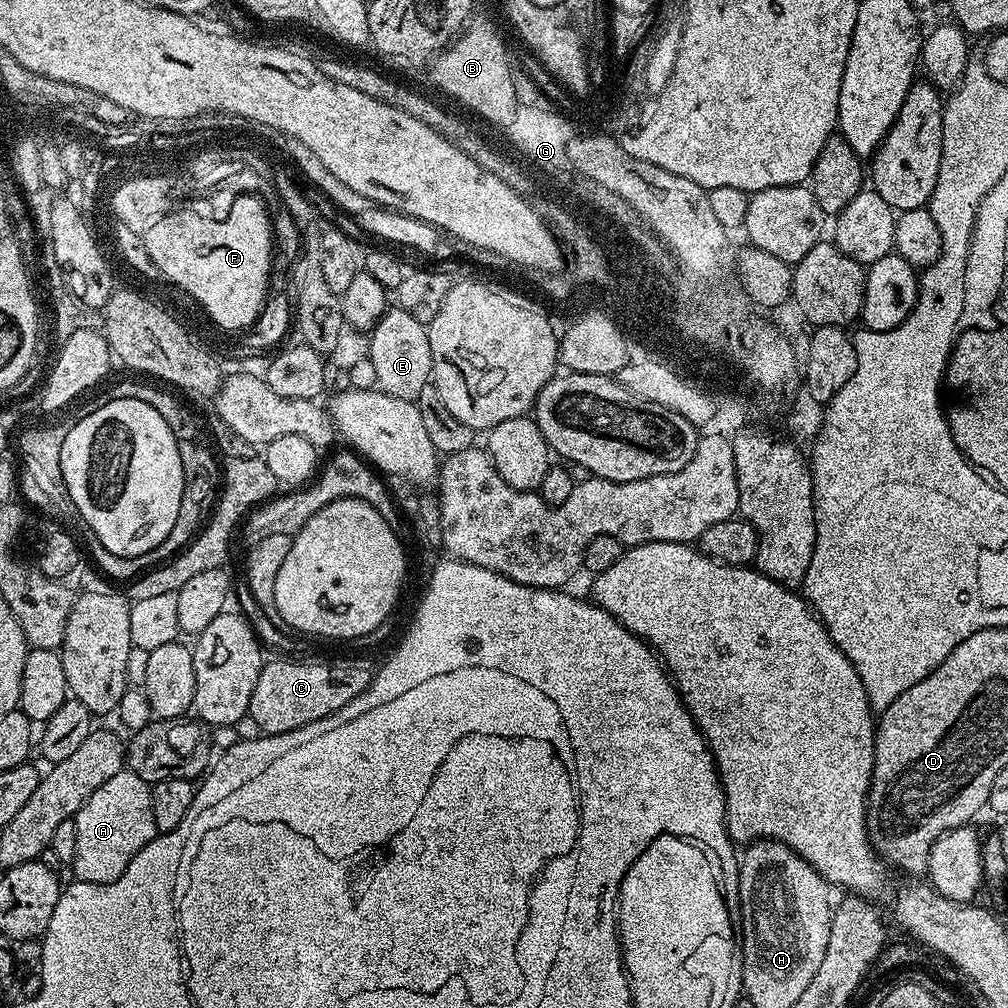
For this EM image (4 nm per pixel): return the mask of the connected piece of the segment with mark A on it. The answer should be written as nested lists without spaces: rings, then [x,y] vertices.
[[[122,770],[95,788],[84,805],[76,811],[74,825],[76,837],[72,840],[72,872],[77,881],[85,884],[109,884],[123,874],[126,866],[157,836],[152,813],[152,789],[149,781],[138,778],[138,774]]]

